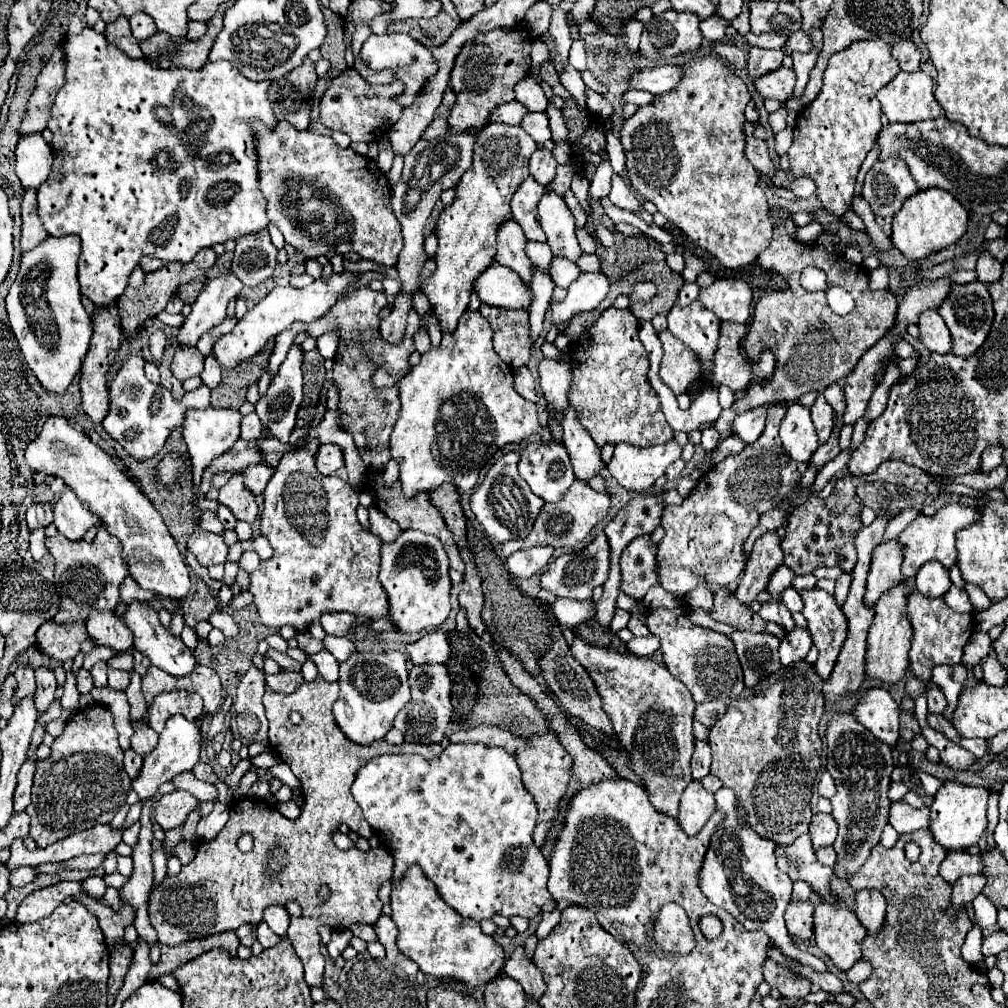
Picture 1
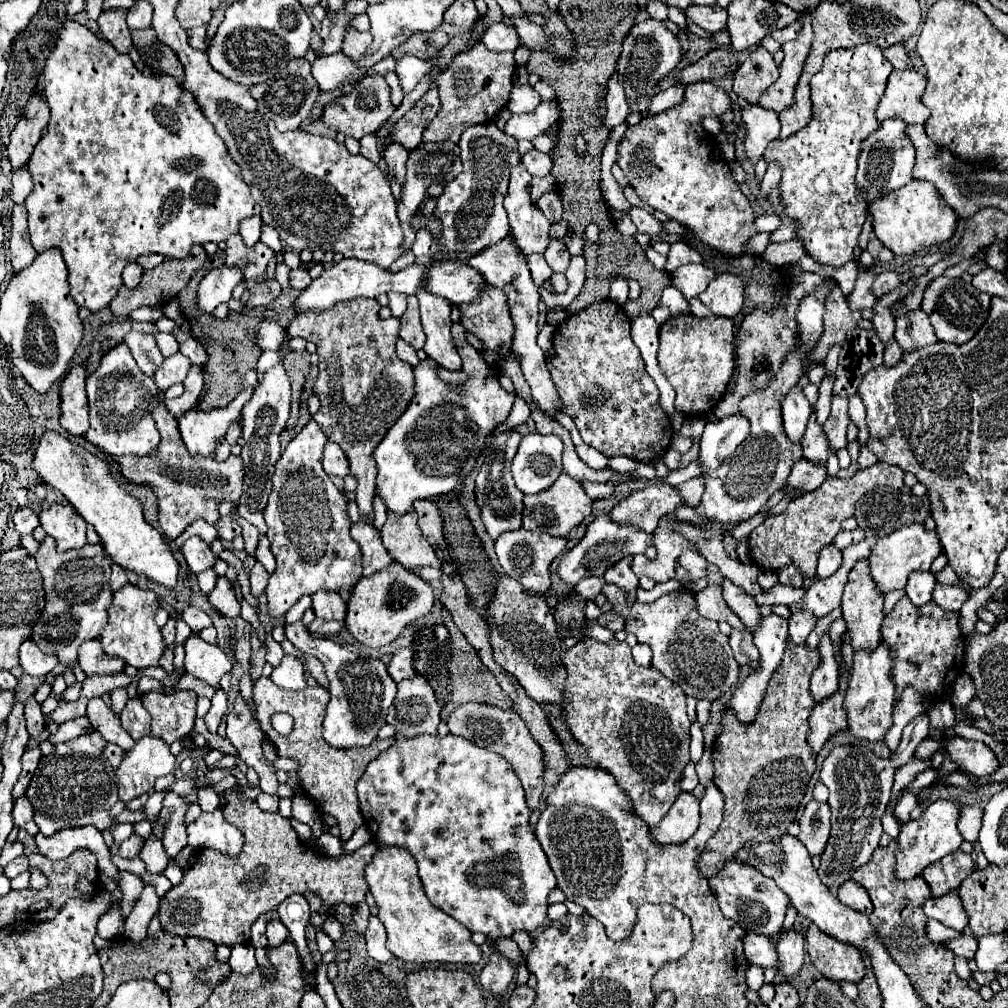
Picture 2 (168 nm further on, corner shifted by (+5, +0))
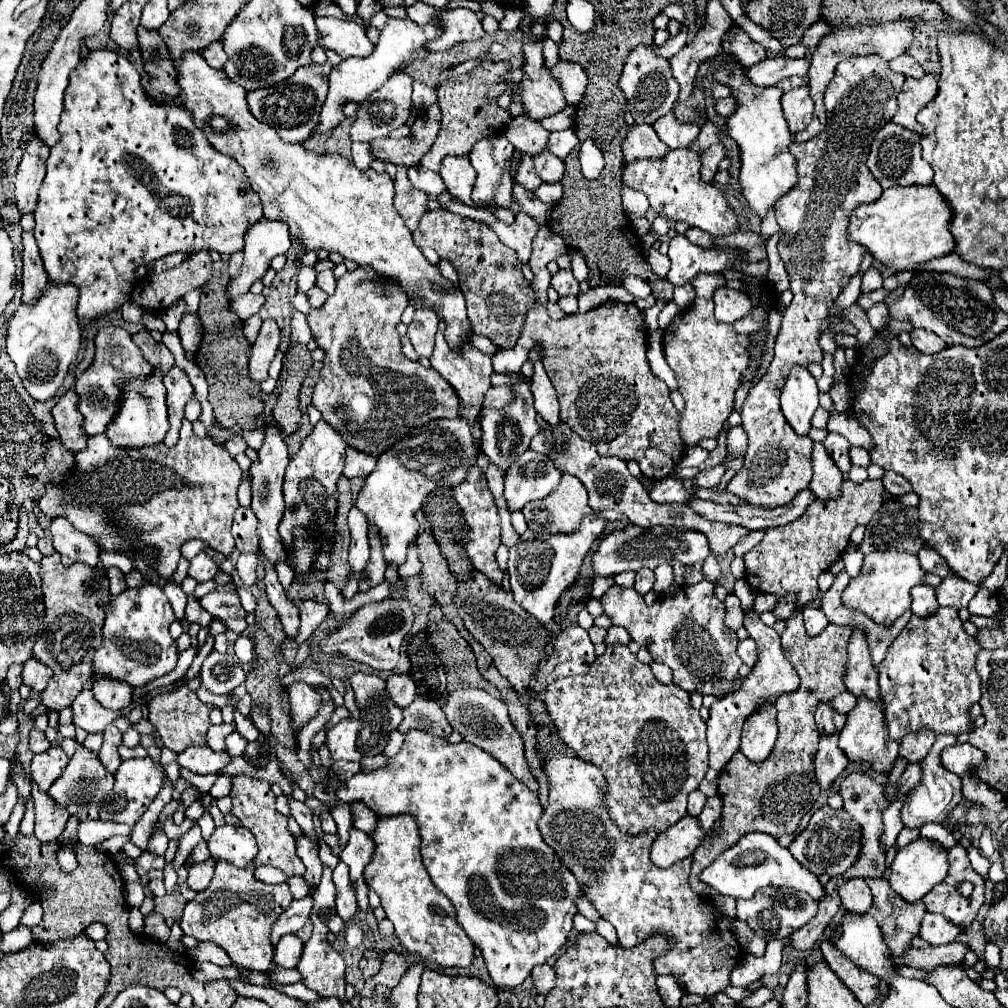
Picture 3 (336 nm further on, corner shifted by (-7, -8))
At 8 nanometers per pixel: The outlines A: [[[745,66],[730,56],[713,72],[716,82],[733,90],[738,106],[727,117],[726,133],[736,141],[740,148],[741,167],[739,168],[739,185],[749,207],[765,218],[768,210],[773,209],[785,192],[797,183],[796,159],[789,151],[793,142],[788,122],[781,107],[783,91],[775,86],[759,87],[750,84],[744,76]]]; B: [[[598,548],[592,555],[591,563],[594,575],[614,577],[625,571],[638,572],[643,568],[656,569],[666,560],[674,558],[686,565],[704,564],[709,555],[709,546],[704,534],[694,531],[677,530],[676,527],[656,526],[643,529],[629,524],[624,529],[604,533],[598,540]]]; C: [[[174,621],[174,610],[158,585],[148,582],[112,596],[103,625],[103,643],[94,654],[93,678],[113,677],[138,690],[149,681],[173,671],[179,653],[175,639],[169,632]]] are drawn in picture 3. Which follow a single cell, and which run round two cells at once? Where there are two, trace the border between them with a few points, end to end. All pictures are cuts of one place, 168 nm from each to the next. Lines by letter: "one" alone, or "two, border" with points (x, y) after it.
A: one
B: one
C: one

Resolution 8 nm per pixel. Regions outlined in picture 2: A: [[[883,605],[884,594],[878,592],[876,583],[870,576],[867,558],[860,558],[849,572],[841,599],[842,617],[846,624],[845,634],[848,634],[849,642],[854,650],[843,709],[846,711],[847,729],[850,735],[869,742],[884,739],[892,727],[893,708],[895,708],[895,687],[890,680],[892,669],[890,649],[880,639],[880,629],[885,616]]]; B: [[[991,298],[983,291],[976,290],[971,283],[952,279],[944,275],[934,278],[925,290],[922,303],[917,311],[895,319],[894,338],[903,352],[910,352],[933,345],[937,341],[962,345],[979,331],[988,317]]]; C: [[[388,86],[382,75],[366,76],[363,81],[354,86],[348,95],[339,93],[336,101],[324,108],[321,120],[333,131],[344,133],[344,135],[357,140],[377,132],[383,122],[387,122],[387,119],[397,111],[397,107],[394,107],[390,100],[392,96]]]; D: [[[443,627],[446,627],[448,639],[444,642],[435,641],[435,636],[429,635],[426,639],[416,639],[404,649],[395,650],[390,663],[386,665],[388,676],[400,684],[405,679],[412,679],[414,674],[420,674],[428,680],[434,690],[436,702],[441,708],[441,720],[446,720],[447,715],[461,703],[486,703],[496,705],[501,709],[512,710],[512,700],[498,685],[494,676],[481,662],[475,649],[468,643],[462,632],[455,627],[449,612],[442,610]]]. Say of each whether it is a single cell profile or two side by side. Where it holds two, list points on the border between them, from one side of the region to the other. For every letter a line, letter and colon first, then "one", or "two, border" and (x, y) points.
A: two, border (881, 642), (872, 650), (856, 650), (854, 652)
B: two, border (919, 309), (929, 319), (929, 323), (938, 340)
C: one
D: two, border (412, 645), (412, 665), (415, 673)

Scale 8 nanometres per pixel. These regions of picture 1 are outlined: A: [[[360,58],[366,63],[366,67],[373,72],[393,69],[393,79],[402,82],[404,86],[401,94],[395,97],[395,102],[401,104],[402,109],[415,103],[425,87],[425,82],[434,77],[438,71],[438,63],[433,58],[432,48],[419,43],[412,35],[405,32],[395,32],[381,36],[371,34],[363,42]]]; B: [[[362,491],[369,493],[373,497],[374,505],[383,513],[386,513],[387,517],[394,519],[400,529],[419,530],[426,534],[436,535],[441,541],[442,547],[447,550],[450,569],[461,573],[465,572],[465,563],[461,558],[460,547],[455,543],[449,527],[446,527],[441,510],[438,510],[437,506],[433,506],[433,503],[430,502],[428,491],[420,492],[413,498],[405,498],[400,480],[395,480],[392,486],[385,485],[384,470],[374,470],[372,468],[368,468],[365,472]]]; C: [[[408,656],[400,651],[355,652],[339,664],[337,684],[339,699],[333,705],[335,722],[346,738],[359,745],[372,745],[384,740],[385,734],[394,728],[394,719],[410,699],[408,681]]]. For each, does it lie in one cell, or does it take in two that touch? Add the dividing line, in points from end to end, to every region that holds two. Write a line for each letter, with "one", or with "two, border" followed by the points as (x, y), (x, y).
A: one
B: one
C: one

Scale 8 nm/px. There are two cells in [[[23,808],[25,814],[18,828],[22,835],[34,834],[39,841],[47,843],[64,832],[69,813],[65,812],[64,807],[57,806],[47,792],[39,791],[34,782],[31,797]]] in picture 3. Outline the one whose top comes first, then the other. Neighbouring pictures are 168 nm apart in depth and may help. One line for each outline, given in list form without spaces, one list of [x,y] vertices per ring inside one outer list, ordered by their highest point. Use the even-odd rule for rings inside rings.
[[[34,782],[31,798],[36,814],[33,834],[44,843],[56,840],[64,832],[69,813],[65,812],[64,807],[57,806],[47,792],[39,791]]]
[[[32,798],[28,800],[28,803],[23,804],[23,808],[25,811],[24,817],[22,817],[22,821],[19,825],[19,832],[22,835],[30,836],[34,833],[34,825],[35,825],[35,812],[33,808]]]

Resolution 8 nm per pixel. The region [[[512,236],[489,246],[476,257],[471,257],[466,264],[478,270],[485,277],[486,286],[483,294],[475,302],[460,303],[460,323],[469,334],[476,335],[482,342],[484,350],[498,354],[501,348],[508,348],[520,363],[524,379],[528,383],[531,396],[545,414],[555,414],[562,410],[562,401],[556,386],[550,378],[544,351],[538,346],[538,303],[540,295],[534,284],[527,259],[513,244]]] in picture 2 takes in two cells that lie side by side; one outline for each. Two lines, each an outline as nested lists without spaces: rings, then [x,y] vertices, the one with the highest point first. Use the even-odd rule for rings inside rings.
[[[506,236],[495,245],[489,246],[481,255],[471,257],[465,263],[478,270],[485,277],[486,284],[492,284],[493,287],[499,287],[501,291],[504,291],[514,325],[514,334],[512,334],[511,346],[508,349],[520,363],[524,379],[530,387],[532,399],[538,403],[545,414],[552,415],[560,412],[563,404],[556,391],[556,386],[550,378],[544,351],[536,343],[539,333],[538,303],[541,298],[538,286],[534,284],[530,270],[528,270],[526,256],[515,248],[513,241],[512,236]]]
[[[486,284],[483,294],[475,302],[460,303],[460,323],[469,334],[476,335],[484,350],[498,354],[501,348],[510,348],[514,325],[511,319],[508,300],[504,291],[492,284]]]

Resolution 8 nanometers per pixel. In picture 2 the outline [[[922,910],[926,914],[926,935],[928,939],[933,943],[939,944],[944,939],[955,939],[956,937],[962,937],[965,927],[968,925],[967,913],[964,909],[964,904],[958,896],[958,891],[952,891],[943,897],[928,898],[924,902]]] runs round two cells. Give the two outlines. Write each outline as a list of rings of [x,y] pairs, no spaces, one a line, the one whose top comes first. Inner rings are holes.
[[[957,890],[943,897],[926,899],[922,910],[927,919],[939,921],[942,925],[958,932],[964,931],[968,925],[967,913]]]
[[[927,919],[926,921],[926,935],[928,939],[933,943],[939,944],[940,941],[944,939],[955,939],[956,937],[962,937],[963,931],[958,932],[955,929],[950,929],[942,925],[939,921],[934,919]]]

